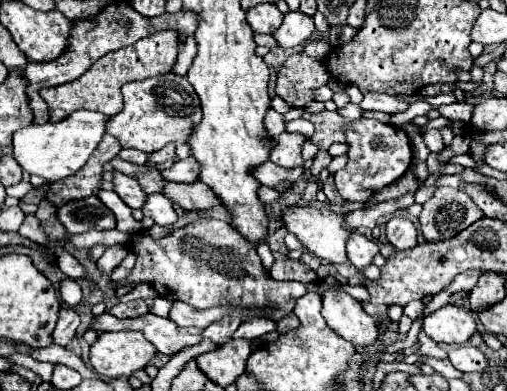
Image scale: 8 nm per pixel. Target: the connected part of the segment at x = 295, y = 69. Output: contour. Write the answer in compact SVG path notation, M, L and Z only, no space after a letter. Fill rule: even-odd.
M297 53L291 55L281 67L279 67L279 75L277 75L277 95L283 97L291 107L305 107L313 101L313 93L315 89L327 85L329 81L329 73L325 73L325 65L317 59L307 57L305 53Z

